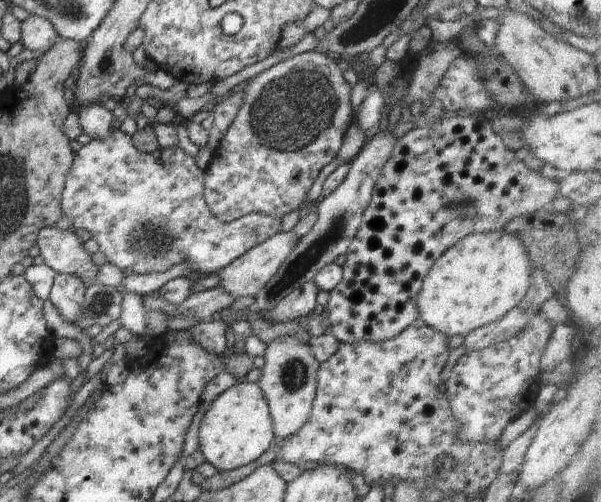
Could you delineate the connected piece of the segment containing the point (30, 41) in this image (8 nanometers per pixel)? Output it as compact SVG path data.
M29 16L21 22L21 43L31 51L49 51L59 39L54 25L45 18Z

